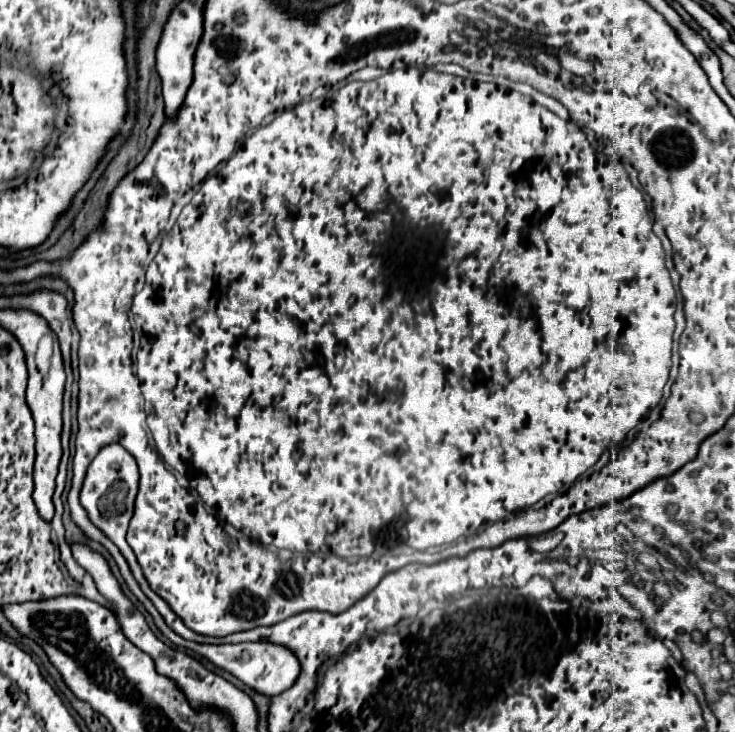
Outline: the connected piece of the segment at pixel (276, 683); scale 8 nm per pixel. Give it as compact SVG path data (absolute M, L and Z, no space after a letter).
M165 622L155 624L163 636L167 636L173 644L181 646L181 648L189 648L201 656L205 656L207 660L211 660L215 666L231 672L233 676L237 676L243 684L255 688L257 692L265 694L265 696L277 696L285 690L289 690L295 684L295 678L301 672L301 666L297 662L297 656L293 654L293 650L285 648L285 646L277 646L277 644L261 644L261 642L247 642L247 644L197 644L197 642L189 642L183 640L181 636L177 636L173 630L165 628Z

